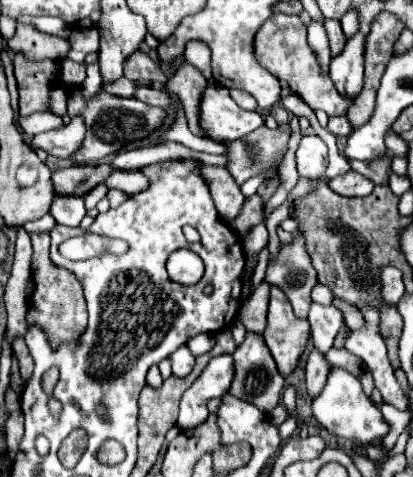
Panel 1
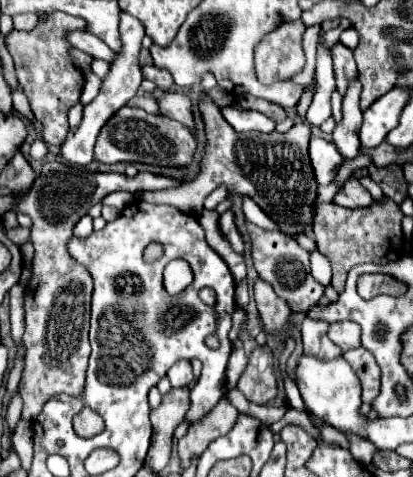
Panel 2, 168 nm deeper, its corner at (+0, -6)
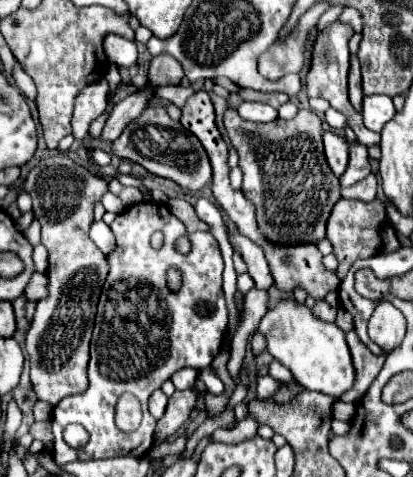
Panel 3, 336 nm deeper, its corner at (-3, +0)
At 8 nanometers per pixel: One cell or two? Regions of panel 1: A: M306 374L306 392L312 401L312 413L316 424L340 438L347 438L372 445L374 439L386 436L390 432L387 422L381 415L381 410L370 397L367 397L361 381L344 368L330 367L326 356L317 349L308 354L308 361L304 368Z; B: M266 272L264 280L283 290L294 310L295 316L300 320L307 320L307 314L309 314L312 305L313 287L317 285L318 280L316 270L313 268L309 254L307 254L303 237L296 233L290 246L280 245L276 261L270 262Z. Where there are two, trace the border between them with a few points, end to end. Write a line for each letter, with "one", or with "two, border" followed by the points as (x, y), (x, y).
A: two, border (330, 367), (322, 389), (311, 400)
B: one

